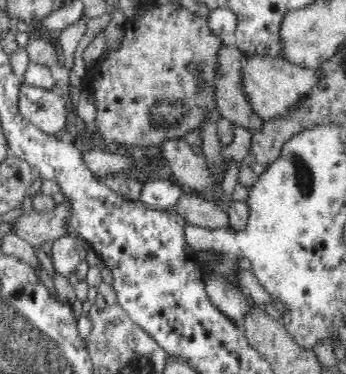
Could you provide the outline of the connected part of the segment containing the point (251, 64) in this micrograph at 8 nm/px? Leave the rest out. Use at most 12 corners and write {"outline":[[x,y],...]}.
{"outline":[[244,57],[244,93],[265,121],[310,93],[318,69]]}

